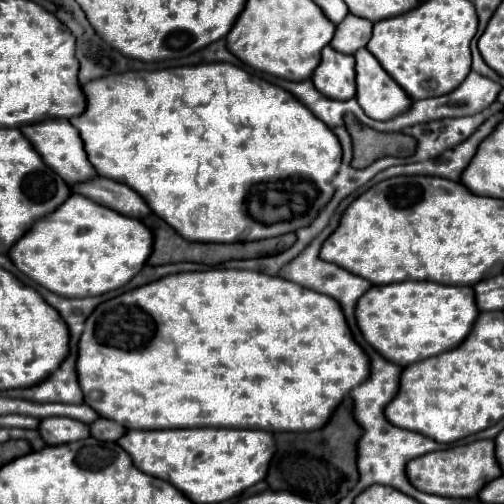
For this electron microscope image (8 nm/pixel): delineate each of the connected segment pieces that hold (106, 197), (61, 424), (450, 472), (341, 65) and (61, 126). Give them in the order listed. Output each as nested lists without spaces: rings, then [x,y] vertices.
[[[95,177],[95,181],[87,181],[87,185],[79,185],[79,189],[71,189],[71,191],[89,197],[91,201],[97,201],[99,205],[107,205],[109,209],[115,209],[117,213],[123,213],[127,217],[141,219],[149,215],[149,207],[139,197],[139,193],[135,193],[123,183],[105,177]]]
[[[47,417],[39,423],[39,435],[47,445],[63,445],[89,437],[89,427],[71,417]]]
[[[491,439],[487,441],[473,441],[469,445],[451,447],[443,451],[433,451],[423,457],[417,457],[415,461],[407,463],[407,479],[411,485],[419,491],[431,493],[431,495],[443,495],[443,497],[477,497],[477,493],[495,477],[501,477],[503,471],[499,469],[499,463],[495,459],[495,443]]]
[[[329,45],[323,49],[321,63],[317,65],[311,81],[319,93],[331,99],[351,99],[355,97],[355,59],[353,55],[343,55]]]
[[[43,121],[39,125],[23,125],[21,133],[33,143],[33,147],[43,157],[43,161],[51,169],[55,169],[55,173],[59,173],[63,181],[67,181],[67,185],[79,183],[97,175],[83,151],[83,141],[79,137],[79,131],[69,121]]]

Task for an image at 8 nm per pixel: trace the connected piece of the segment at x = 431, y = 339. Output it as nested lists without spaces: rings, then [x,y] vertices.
[[[431,281],[373,285],[363,293],[363,297],[359,297],[355,307],[355,319],[365,341],[373,349],[379,349],[387,361],[395,361],[395,365],[403,367],[459,345],[469,335],[477,313],[471,287],[441,285]]]

